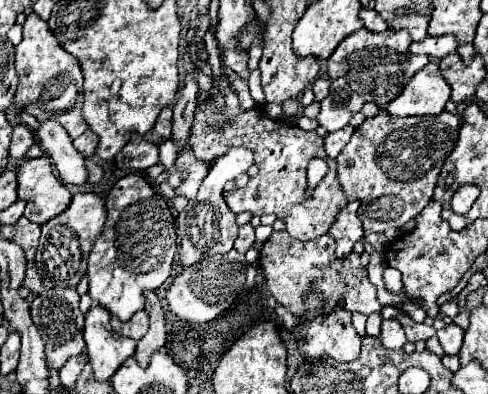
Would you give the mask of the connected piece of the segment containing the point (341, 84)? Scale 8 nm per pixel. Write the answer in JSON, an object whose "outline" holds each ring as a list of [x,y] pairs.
{"outline":[[[334,79],[328,97],[320,103],[320,113],[316,121],[326,131],[338,131],[352,119],[352,115],[362,109],[362,105],[364,99],[348,87],[346,79]]]}

